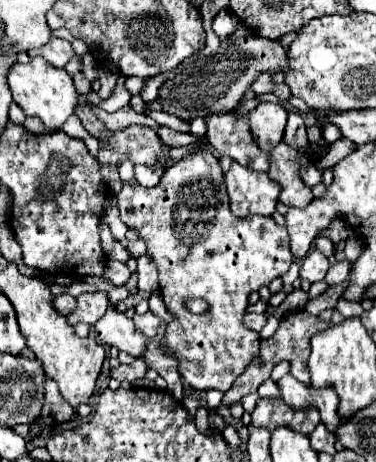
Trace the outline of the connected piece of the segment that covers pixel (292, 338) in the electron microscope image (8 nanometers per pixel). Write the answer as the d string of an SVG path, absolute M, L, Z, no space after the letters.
M297 310L293 314L285 314L281 318L281 324L279 324L279 330L267 338L267 340L261 340L261 350L259 350L259 356L253 358L253 362L245 368L245 372L237 378L237 382L225 392L223 396L223 404L231 406L235 402L241 402L241 398L249 392L255 392L259 388L261 382L265 382L273 370L273 366L281 360L289 360L291 362L291 372L295 374L297 380L309 384L309 376L307 376L307 356L309 356L309 340L313 334L325 330L325 326L329 326L327 322L321 322L317 316L309 316L305 314L303 310Z

